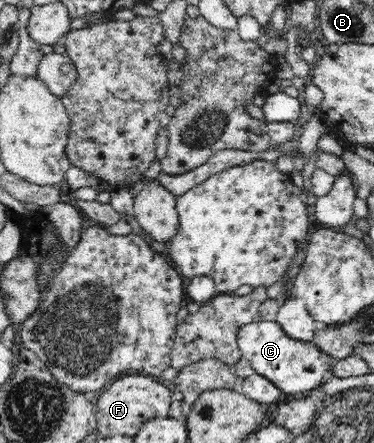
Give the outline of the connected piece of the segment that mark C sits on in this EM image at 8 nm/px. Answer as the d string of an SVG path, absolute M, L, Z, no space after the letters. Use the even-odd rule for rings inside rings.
M258 321L244 325L237 339L241 355L248 360L256 374L270 380L284 395L298 397L322 388L326 373L332 373L336 359L318 348L313 340L302 341L290 337L276 321Z

